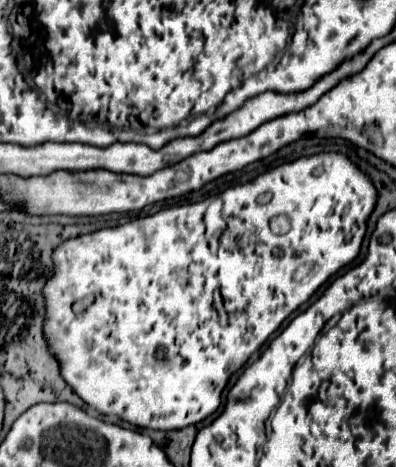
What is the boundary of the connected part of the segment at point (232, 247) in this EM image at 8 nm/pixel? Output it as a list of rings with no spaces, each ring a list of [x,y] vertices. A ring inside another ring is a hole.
[[[320,152],[314,156],[304,156],[294,162],[286,162],[282,166],[276,166],[258,178],[232,186],[226,190],[226,212],[228,212],[228,228],[224,230],[220,238],[220,248],[218,254],[212,254],[208,248],[208,242],[204,238],[204,222],[202,216],[206,212],[204,204],[186,204],[186,206],[172,206],[156,212],[154,216],[146,218],[134,218],[132,222],[126,222],[122,226],[114,228],[102,228],[92,234],[76,236],[64,240],[60,248],[52,250],[52,262],[54,262],[54,272],[46,280],[42,288],[44,296],[44,340],[48,344],[50,356],[58,360],[60,364],[60,376],[64,382],[76,390],[76,394],[92,406],[98,414],[104,416],[118,416],[124,422],[130,422],[138,428],[150,428],[150,430],[180,430],[192,424],[198,424],[206,420],[210,414],[214,414],[220,406],[220,398],[224,388],[228,386],[228,380],[232,374],[236,374],[248,358],[270,338],[272,332],[280,328],[280,324],[304,302],[310,300],[310,296],[338,270],[354,262],[360,254],[366,228],[368,228],[368,218],[374,212],[378,202],[378,190],[368,174],[364,174],[346,154],[342,152]],[[276,214],[288,214],[292,220],[292,228],[284,236],[272,234],[268,220]]]

